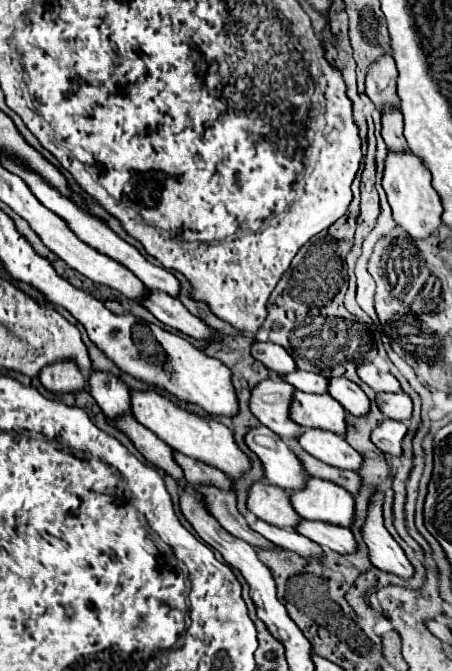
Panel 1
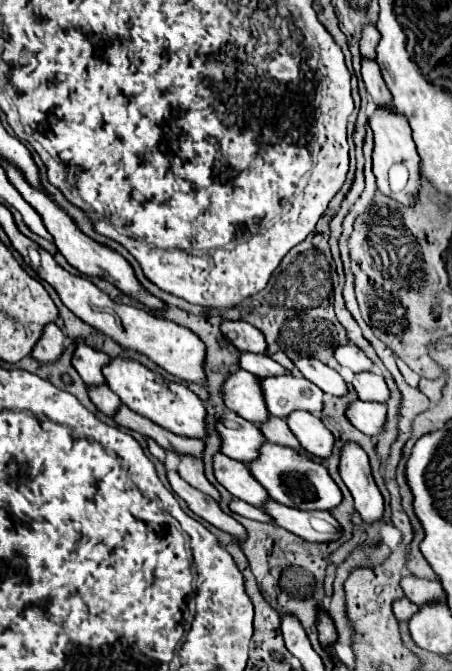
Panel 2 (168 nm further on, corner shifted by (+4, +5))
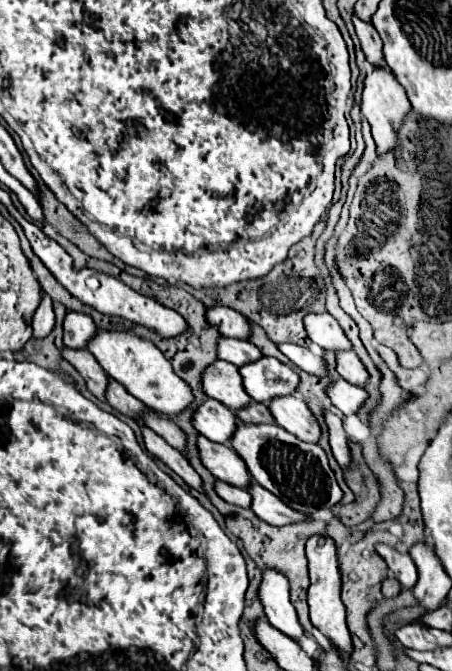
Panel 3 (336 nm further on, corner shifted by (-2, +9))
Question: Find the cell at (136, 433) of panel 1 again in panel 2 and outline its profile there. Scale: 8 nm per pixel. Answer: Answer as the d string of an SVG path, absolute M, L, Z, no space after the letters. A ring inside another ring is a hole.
M104 383L104 385L92 385L92 387L88 387L88 395L90 395L90 399L92 399L92 403L102 411L102 413L106 413L106 415L114 415L116 413L116 409L120 407L120 397L116 395L116 393L112 393L112 389L108 389L108 385Z

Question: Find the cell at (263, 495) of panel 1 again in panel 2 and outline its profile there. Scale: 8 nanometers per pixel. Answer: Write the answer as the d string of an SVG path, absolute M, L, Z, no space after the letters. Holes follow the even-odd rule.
M216 453L214 455L214 475L216 475L218 483L224 485L234 497L238 497L250 505L262 507L264 501L268 499L266 489L260 487L260 483L252 477L250 469L236 459Z

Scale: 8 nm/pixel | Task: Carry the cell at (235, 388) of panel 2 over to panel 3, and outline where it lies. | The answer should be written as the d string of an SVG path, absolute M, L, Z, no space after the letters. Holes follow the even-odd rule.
M214 361L214 365L206 369L206 377L202 377L202 381L206 395L224 403L232 411L238 411L254 401L244 389L238 367L228 361Z

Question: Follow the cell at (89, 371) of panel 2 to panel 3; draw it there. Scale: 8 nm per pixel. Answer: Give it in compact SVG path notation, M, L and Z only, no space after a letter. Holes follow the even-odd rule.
M68 311L66 319L64 319L64 345L68 349L88 349L88 343L94 339L94 335L96 335L96 325L88 315Z

